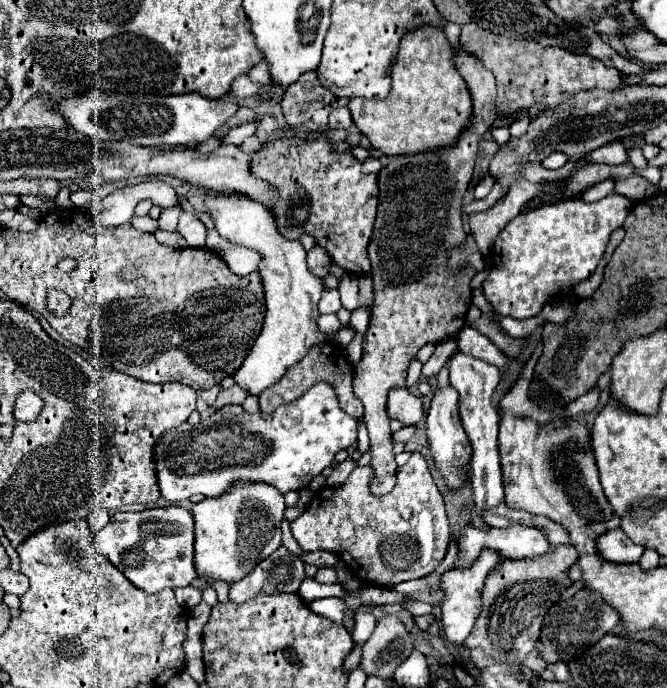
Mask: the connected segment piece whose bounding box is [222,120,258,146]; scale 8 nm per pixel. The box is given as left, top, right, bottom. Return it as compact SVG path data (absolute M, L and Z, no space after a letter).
M250 120L250 122L242 122L238 126L232 126L224 136L222 136L222 142L224 144L234 144L234 146L242 146L242 142L248 138L248 136L254 136L258 128L258 122L256 120Z

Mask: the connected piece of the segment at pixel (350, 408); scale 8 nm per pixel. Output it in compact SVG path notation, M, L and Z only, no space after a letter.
M314 344L314 346L308 350L308 354L306 354L296 366L292 366L292 368L286 372L286 376L284 376L278 384L274 384L272 388L268 388L266 392L260 394L260 398L258 398L260 410L266 412L266 414L268 414L268 412L274 412L278 406L296 400L296 398L298 398L300 394L304 394L312 384L316 384L316 382L320 382L320 380L326 380L326 382L330 382L330 384L334 386L334 390L336 390L336 394L338 394L338 398L340 398L340 406L342 406L348 414L352 414L356 420L360 420L362 414L364 414L364 406L360 404L360 400L358 400L356 394L352 392L352 372L354 372L354 368L352 368L352 364L348 362L348 356L346 356L344 348L340 348L338 344Z

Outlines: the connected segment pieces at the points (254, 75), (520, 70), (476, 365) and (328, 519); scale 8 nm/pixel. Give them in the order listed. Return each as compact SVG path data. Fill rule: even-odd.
M260 62L256 68L252 68L250 72L248 72L248 76L254 80L254 82L260 82L260 84L268 84L268 80L270 80L270 76L268 76L268 66L264 64L264 62Z
M474 22L462 26L460 42L470 54L480 58L484 66L494 74L498 84L496 108L500 114L526 110L538 102L544 102L544 106L554 106L572 98L578 92L586 92L594 88L616 90L622 86L620 72L616 68L608 68L600 60L588 54L572 54L562 48L540 46L534 40L520 42L514 38L496 36L488 30L478 28Z
M462 352L454 354L450 358L450 384L460 394L460 420L464 424L464 430L472 444L472 488L476 496L476 504L472 510L472 524L474 526L486 526L480 518L482 508L490 508L494 504L500 504L504 500L504 488L502 488L502 468L500 468L500 454L498 454L498 424L500 414L496 406L492 404L492 394L500 382L500 370L494 364L488 364L480 358L466 356Z
M416 452L402 468L398 468L398 480L392 494L374 496L368 486L370 478L372 478L370 466L354 468L352 474L348 476L348 482L344 482L342 486L318 490L312 496L310 506L304 510L304 514L294 522L290 522L294 540L304 552L312 552L312 550L334 552L348 566L350 574L356 580L370 582L380 588L392 588L400 582L428 576L444 560L452 532L446 518L442 494L434 484L434 478L428 470L424 456Z

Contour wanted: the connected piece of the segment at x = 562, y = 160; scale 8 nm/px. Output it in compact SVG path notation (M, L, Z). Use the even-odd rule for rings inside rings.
M553 152L543 160L542 166L546 169L554 170L563 167L566 162L568 162L568 156L566 154Z

